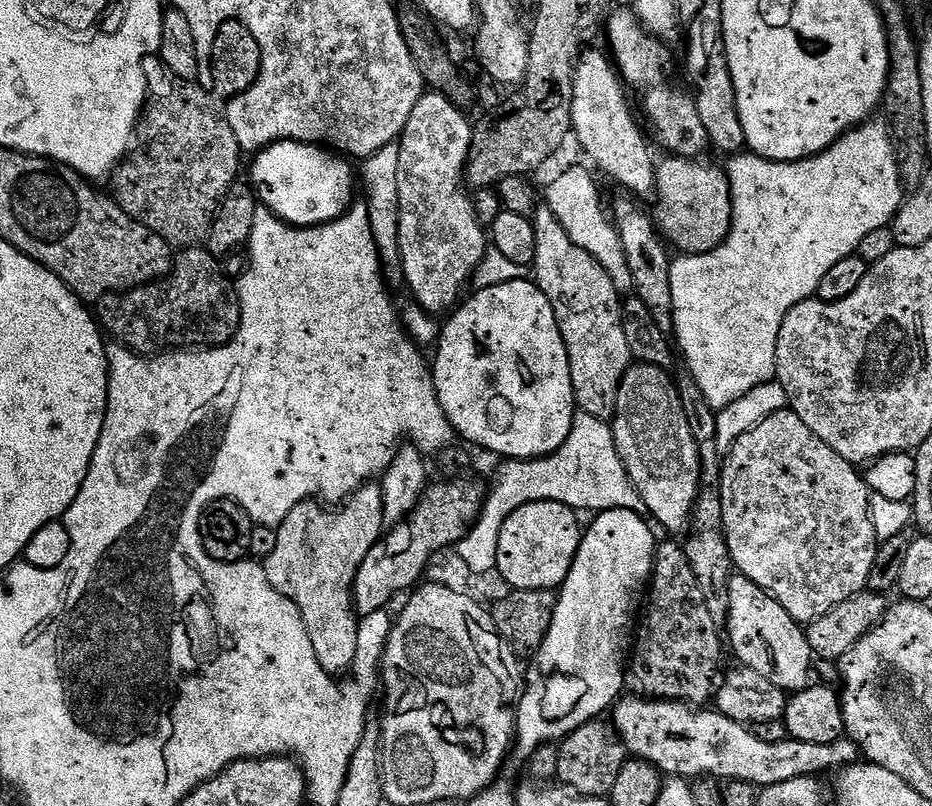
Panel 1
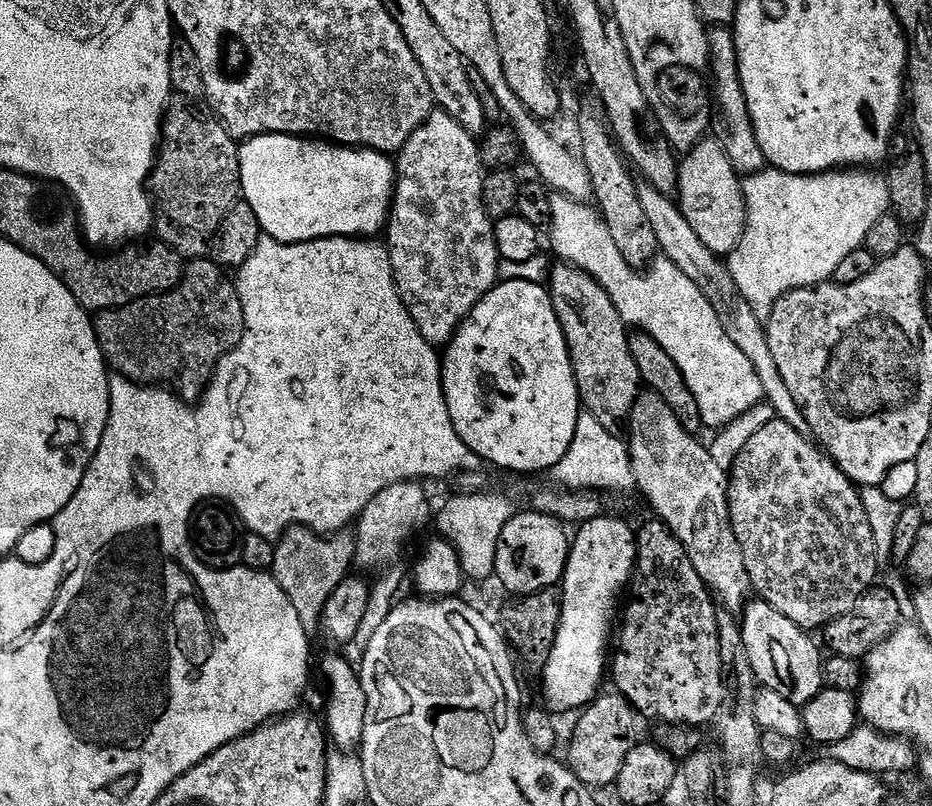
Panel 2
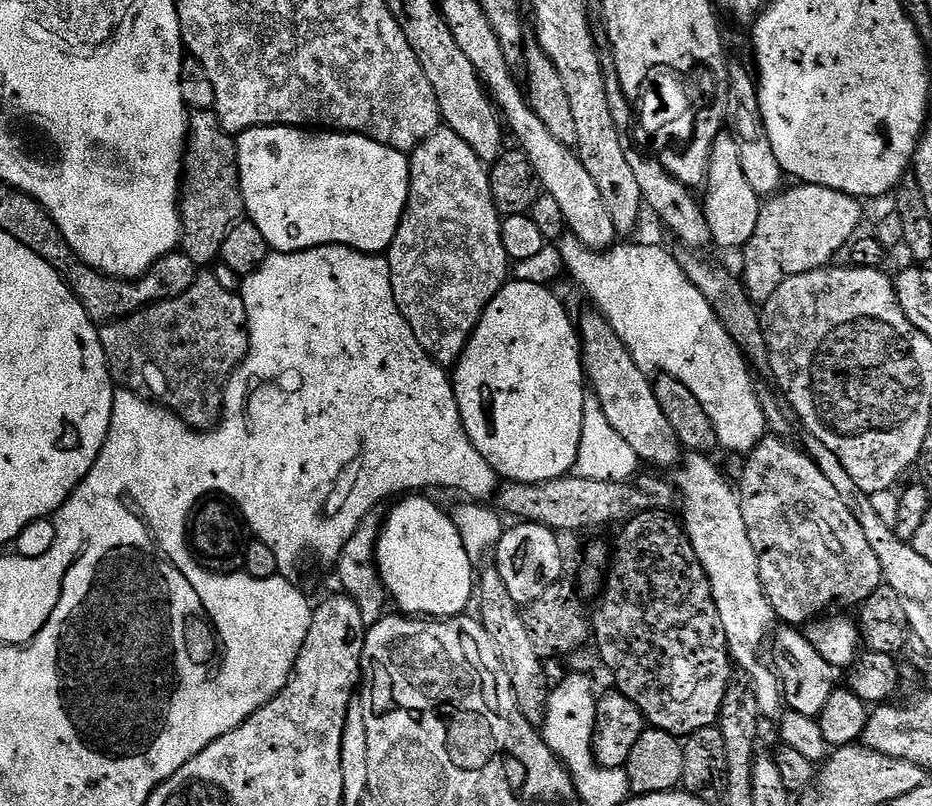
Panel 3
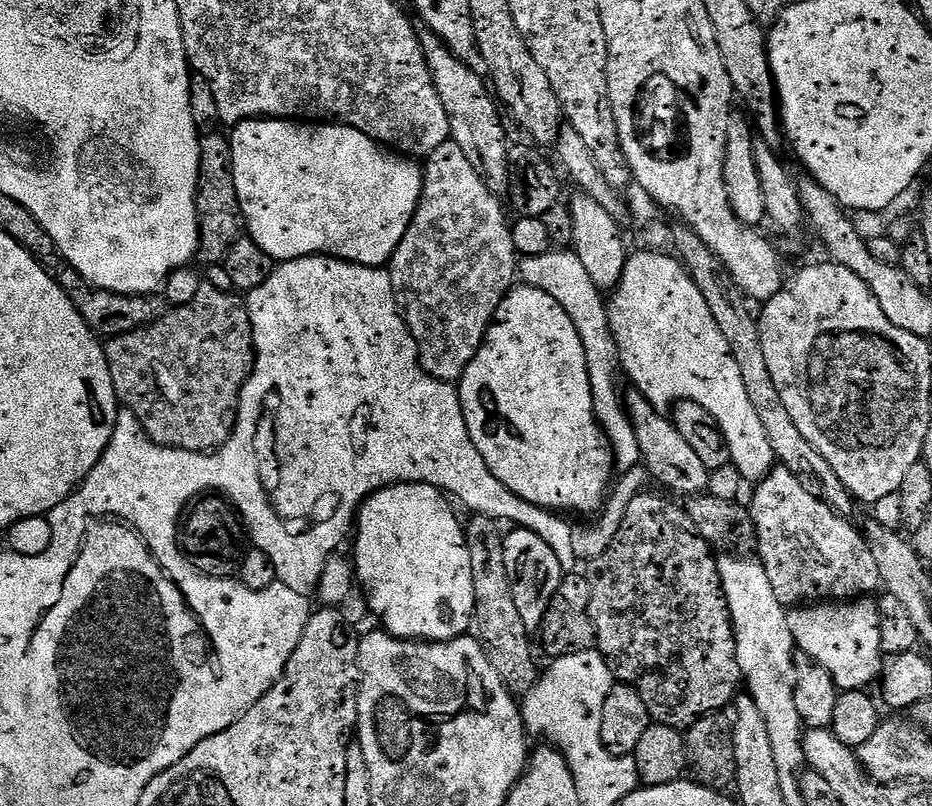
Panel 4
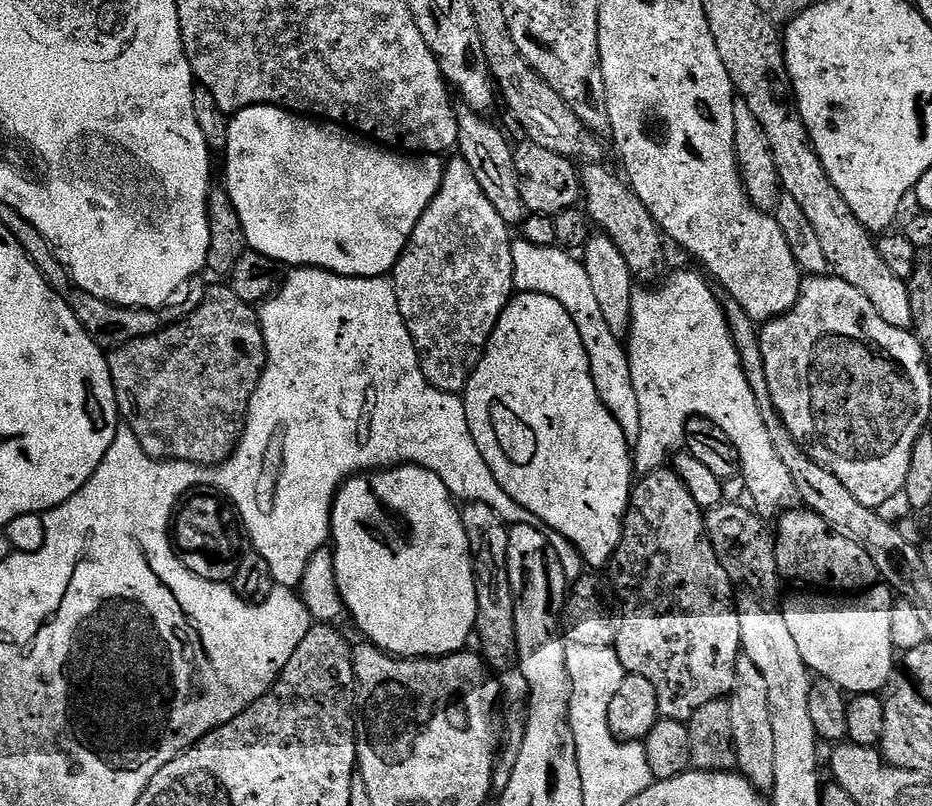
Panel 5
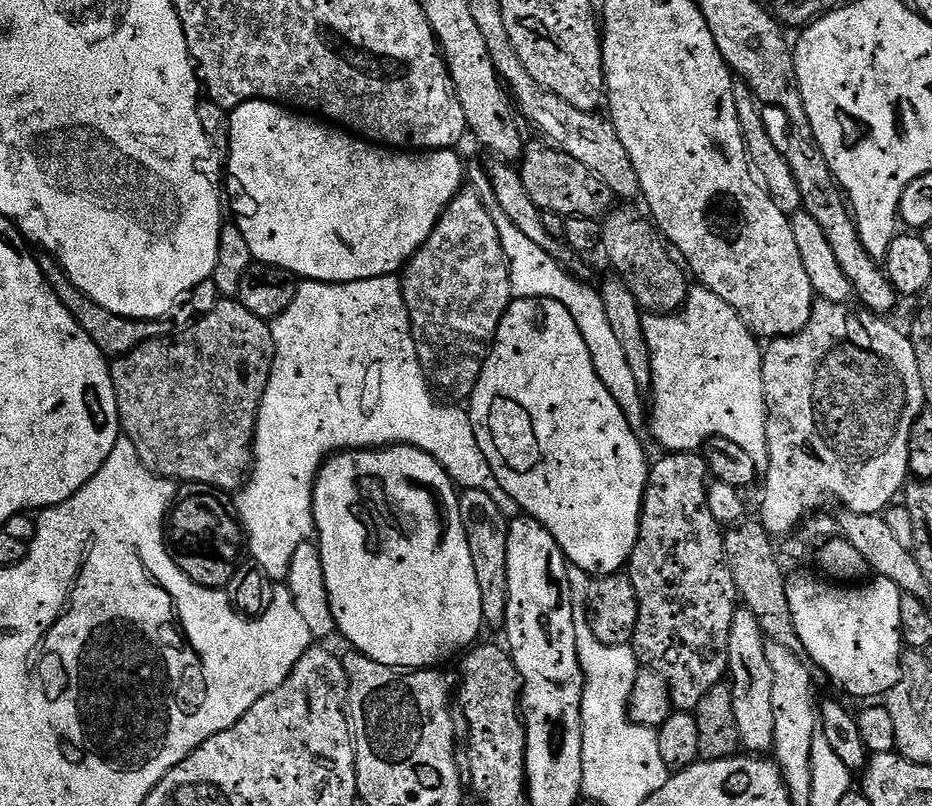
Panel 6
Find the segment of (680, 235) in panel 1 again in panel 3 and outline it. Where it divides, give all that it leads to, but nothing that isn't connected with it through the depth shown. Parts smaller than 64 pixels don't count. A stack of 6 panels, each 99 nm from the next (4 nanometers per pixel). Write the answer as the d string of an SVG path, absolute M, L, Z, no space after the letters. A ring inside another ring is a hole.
M721 130L718 138L714 138L708 163L708 178L703 185L703 192L702 207L706 222L710 224L713 245L717 249L719 247L743 249L744 245L750 242L750 238L754 238L762 198L754 194L746 174L742 174L742 154L738 150L736 139L727 130Z

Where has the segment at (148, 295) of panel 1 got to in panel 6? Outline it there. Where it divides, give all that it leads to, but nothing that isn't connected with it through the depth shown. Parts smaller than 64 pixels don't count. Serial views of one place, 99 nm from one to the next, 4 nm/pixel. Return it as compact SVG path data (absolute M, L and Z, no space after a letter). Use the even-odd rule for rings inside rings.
M220 298L217 304L205 314L201 320L196 320L185 332L177 336L165 334L156 340L147 340L142 346L130 350L125 356L115 357L111 361L114 394L118 402L118 414L123 435L134 442L134 450L138 450L138 458L156 476L163 476L165 480L183 482L184 484L205 484L211 488L219 488L229 494L243 489L250 476L252 467L252 441L256 438L256 419L260 413L260 403L264 397L266 386L270 382L270 374L276 357L276 347L272 337L272 325L267 320L258 318L258 314L250 314L246 306L240 304L236 298Z

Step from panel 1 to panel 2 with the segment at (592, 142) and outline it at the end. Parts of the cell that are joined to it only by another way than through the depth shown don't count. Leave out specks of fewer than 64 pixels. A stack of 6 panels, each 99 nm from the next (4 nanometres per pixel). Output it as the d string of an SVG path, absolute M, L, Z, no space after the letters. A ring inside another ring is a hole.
M645 183L639 185L639 190L642 210L654 230L654 238L658 238L658 246L662 255L670 262L674 262L674 266L678 266L678 270L682 270L682 274L686 274L686 278L690 278L690 282L694 282L694 286L698 286L698 290L706 294L730 342L734 342L734 346L738 346L738 350L742 350L742 354L750 358L758 378L762 381L764 400L771 403L772 409L776 411L776 419L785 420L787 424L794 426L794 430L807 433L808 423L804 412L798 406L798 402L794 402L794 397L791 396L790 389L786 387L786 382L782 382L782 374L778 371L777 364L774 363L774 354L770 354L765 321L761 317L760 320L756 317L759 316L757 309L752 308L750 302L746 302L742 290L738 290L727 263L721 257L714 255L710 246L702 243L702 238L698 238L698 234L694 234L694 226L686 222L679 203L672 196L662 194Z

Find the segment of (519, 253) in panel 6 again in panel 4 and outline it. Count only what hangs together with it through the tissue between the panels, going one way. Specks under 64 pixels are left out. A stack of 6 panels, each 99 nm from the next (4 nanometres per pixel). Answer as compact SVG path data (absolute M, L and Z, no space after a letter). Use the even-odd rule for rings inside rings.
M553 250L542 254L541 256L526 256L519 261L518 264L518 276L521 281L527 287L537 288L538 290L546 290L546 294L550 294L550 298L554 298L554 302L558 302L562 306L562 310L566 310L566 314L570 314L570 318L574 322L574 326L578 330L578 338L582 338L582 350L586 350L586 370L590 374L590 394L592 395L592 401L594 402L594 414L596 415L596 421L600 424L604 430L604 437L607 438L608 444L612 447L612 454L614 457L614 464L621 473L629 472L631 468L637 467L641 463L642 457L640 455L640 447L638 446L638 434L634 434L634 428L628 417L628 409L626 407L626 396L622 391L620 393L620 380L622 381L622 369L620 367L620 355L616 349L616 343L614 342L614 334L610 330L610 318L608 317L608 304L606 303L605 293L601 292L598 286L594 286L594 281L590 278L590 274L586 274L586 266L582 266L582 262L578 262L575 252L571 250Z

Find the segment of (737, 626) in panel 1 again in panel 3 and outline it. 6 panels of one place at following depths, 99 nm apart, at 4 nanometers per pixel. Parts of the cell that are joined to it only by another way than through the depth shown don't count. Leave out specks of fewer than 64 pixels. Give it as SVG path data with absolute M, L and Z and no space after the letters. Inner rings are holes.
M780 626L770 640L772 648L771 667L784 689L784 703L791 711L807 716L819 717L822 706L830 702L830 694L838 687L837 669L833 668L814 646L810 646L807 635L796 626Z

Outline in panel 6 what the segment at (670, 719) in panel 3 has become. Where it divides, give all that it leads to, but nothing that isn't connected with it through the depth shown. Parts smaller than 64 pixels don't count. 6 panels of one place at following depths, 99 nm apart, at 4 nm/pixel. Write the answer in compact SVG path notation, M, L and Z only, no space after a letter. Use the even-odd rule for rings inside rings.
M699 451L694 452L670 452L661 455L661 460L651 465L648 469L648 481L644 491L644 505L640 511L640 529L638 530L638 542L634 546L632 556L626 565L626 575L634 586L634 594L638 598L638 622L632 635L630 647L636 651L637 661L643 667L662 674L662 678L668 684L672 695L673 709L681 712L692 712L710 690L714 690L716 684L721 683L729 675L728 670L728 643L730 642L730 626L734 622L734 614L738 607L738 595L728 562L725 560L725 533L722 526L710 514L708 509L708 489L710 487L710 473L708 463Z

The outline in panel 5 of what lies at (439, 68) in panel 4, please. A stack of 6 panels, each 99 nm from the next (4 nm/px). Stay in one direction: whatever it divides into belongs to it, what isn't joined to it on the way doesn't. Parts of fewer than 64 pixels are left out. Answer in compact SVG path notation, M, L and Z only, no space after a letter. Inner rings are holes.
M467 106L456 108L456 121L458 122L458 138L456 148L460 157L466 161L470 170L478 177L478 186L482 186L482 194L490 198L494 210L502 217L502 222L510 226L523 225L526 209L522 202L522 194L518 190L518 174L514 170L514 148L506 137L500 133L496 124L488 121L487 115L478 113Z

